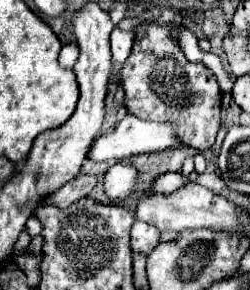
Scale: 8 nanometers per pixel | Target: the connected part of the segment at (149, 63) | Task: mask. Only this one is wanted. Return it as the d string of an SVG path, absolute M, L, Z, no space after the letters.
M147 21L137 25L135 41L131 55L121 71L121 87L125 91L125 107L135 117L143 121L177 121L177 129L181 129L181 137L185 143L195 149L209 149L215 143L217 131L221 127L221 93L215 75L203 63L191 63L183 55L175 33L183 29L183 25L163 25L157 21Z

